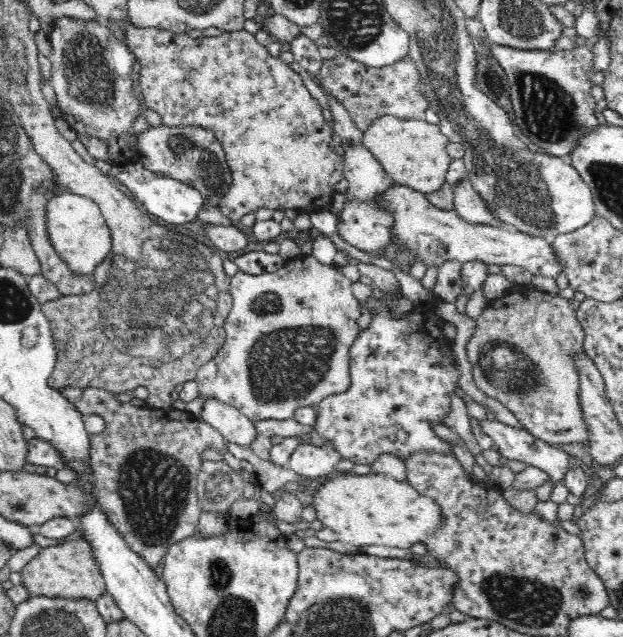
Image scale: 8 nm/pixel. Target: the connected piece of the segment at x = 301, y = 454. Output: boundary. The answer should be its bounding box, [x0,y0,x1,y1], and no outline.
[287,442,342,478]

